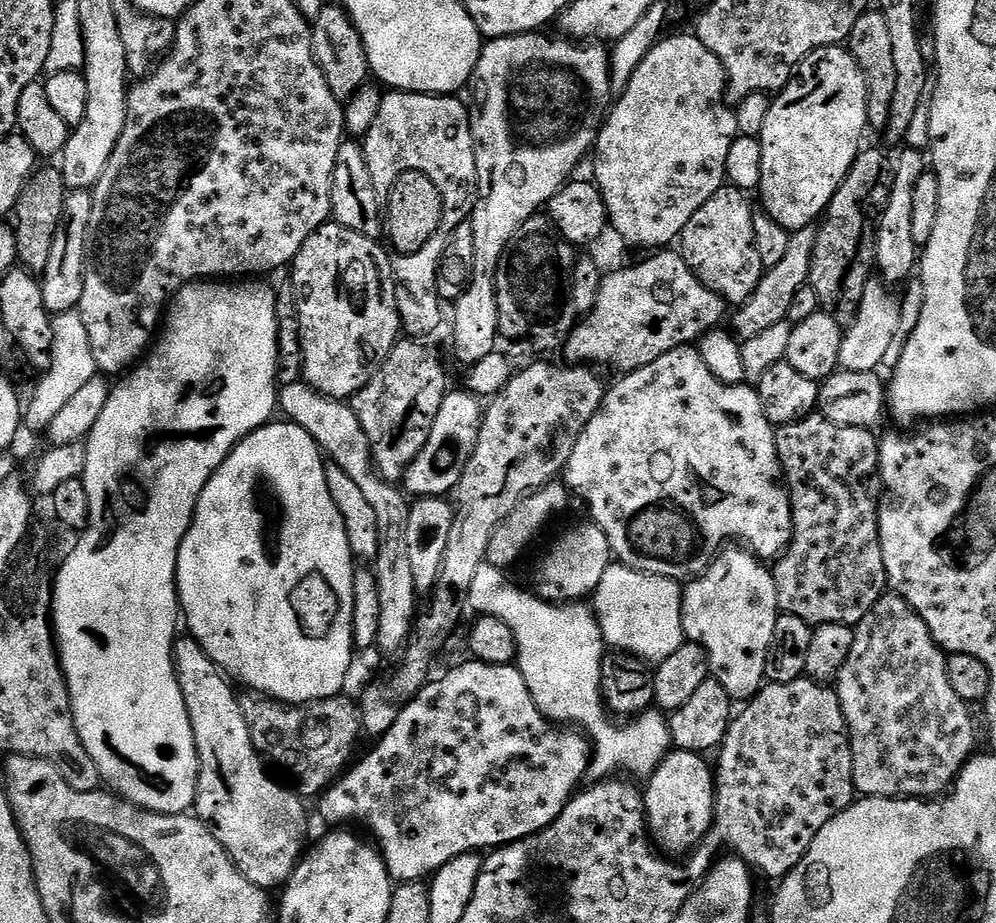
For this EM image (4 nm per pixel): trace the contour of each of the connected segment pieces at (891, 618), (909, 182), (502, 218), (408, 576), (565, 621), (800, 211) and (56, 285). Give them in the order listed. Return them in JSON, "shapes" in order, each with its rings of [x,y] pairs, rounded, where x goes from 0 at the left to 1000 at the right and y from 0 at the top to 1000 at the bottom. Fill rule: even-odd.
{"shapes":[[[[889,644],[865,670],[865,674],[858,677],[857,700],[853,700],[853,713],[849,713],[849,722],[839,731],[837,749],[841,761],[845,765],[845,774],[851,783],[851,803],[855,806],[855,842],[860,859],[864,863],[888,862],[892,867],[901,865],[943,865],[955,855],[960,848],[960,842],[968,832],[968,829],[976,822],[980,810],[980,784],[976,781],[977,768],[958,752],[958,743],[954,743],[954,735],[950,730],[950,717],[952,711],[948,703],[938,696],[930,674],[908,649],[899,644]]],[[[912,160],[898,178],[896,209],[884,237],[880,239],[880,284],[883,298],[893,309],[899,310],[903,303],[919,296],[922,290],[922,265],[918,262],[918,202],[930,184],[930,169],[920,160]]],[[[546,37],[491,42],[483,51],[482,65],[478,69],[476,87],[482,90],[482,122],[479,126],[477,122],[472,130],[474,159],[478,163],[478,221],[472,235],[476,249],[476,293],[470,313],[456,327],[458,339],[454,342],[458,386],[467,397],[484,392],[493,381],[499,380],[502,350],[498,294],[502,291],[508,267],[518,256],[518,250],[539,233],[557,208],[571,198],[573,186],[585,176],[586,168],[595,164],[616,104],[612,61],[602,53],[605,51],[542,38]]],[[[302,414],[287,416],[280,421],[279,442],[282,447],[285,445],[289,450],[286,452],[292,458],[303,462],[303,466],[307,466],[311,475],[315,475],[322,491],[332,502],[347,509],[347,514],[355,518],[359,531],[363,531],[367,544],[371,544],[376,562],[380,564],[380,605],[376,609],[376,623],[380,631],[382,668],[378,702],[386,706],[405,707],[420,665],[420,642],[416,622],[412,618],[412,600],[408,600],[408,566],[412,546],[407,534],[397,523],[383,520],[373,502],[373,489],[367,470],[346,434],[332,433],[322,425],[316,425],[307,414]]],[[[487,609],[480,613],[472,635],[470,658],[475,664],[495,667],[512,678],[518,692],[517,718],[524,735],[528,735],[540,769],[551,781],[577,787],[589,798],[592,803],[590,841],[595,846],[619,839],[654,841],[676,809],[671,780],[662,770],[652,769],[630,783],[614,784],[615,777],[602,753],[602,720],[608,714],[602,685],[619,707],[647,717],[673,713],[689,696],[684,634],[673,626],[638,620],[621,609],[611,610],[596,642],[597,667],[586,652],[555,654],[534,644],[529,646],[506,624],[509,623],[495,611]]],[[[846,49],[825,51],[815,56],[801,73],[795,90],[789,92],[775,108],[773,124],[769,124],[769,137],[765,137],[765,145],[761,150],[765,158],[765,193],[763,194],[761,211],[763,211],[764,219],[767,220],[764,221],[766,229],[770,230],[773,236],[777,236],[777,241],[781,241],[781,245],[785,245],[791,248],[792,252],[796,252],[818,244],[826,235],[827,229],[831,226],[832,219],[837,215],[837,210],[841,206],[841,202],[845,202],[853,180],[859,174],[860,169],[865,164],[863,151],[867,147],[867,139],[870,140],[872,138],[871,120],[869,119],[870,109],[871,99],[869,98],[867,81],[864,78],[864,74],[860,70],[860,65],[857,64],[850,51]]],[[[72,206],[67,209],[65,228],[61,239],[58,241],[50,280],[47,281],[46,290],[40,303],[44,335],[53,343],[62,341],[64,338],[77,336],[80,333],[80,324],[84,313],[84,285],[86,284],[90,228],[94,228],[91,207]]]]}

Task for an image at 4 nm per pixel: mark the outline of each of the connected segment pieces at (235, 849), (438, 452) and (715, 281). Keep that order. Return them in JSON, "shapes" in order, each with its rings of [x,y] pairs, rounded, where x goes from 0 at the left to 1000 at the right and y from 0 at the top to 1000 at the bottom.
{"shapes":[[[[185,687],[178,692],[177,701],[173,703],[173,719],[177,723],[177,738],[191,774],[191,787],[195,791],[201,827],[201,837],[197,844],[196,883],[209,894],[235,938],[256,962],[280,963],[289,957],[307,923],[305,909],[309,906],[309,880],[305,876],[306,868],[296,857],[288,858],[283,850],[276,849],[265,837],[266,824],[253,807],[238,750],[233,748],[230,733],[201,703],[192,688]]],[[[469,423],[451,424],[440,444],[440,453],[432,466],[432,475],[428,479],[428,483],[408,509],[404,521],[405,532],[414,540],[432,537],[446,540],[457,531],[464,518],[464,509],[468,509],[468,501],[472,501],[472,492],[476,492],[483,454],[484,438],[475,426]]],[[[741,204],[721,205],[717,215],[689,241],[681,261],[682,275],[701,306],[735,332],[750,327],[769,294],[765,280],[761,280],[761,267],[757,267],[757,225],[751,222],[751,216]]]]}

